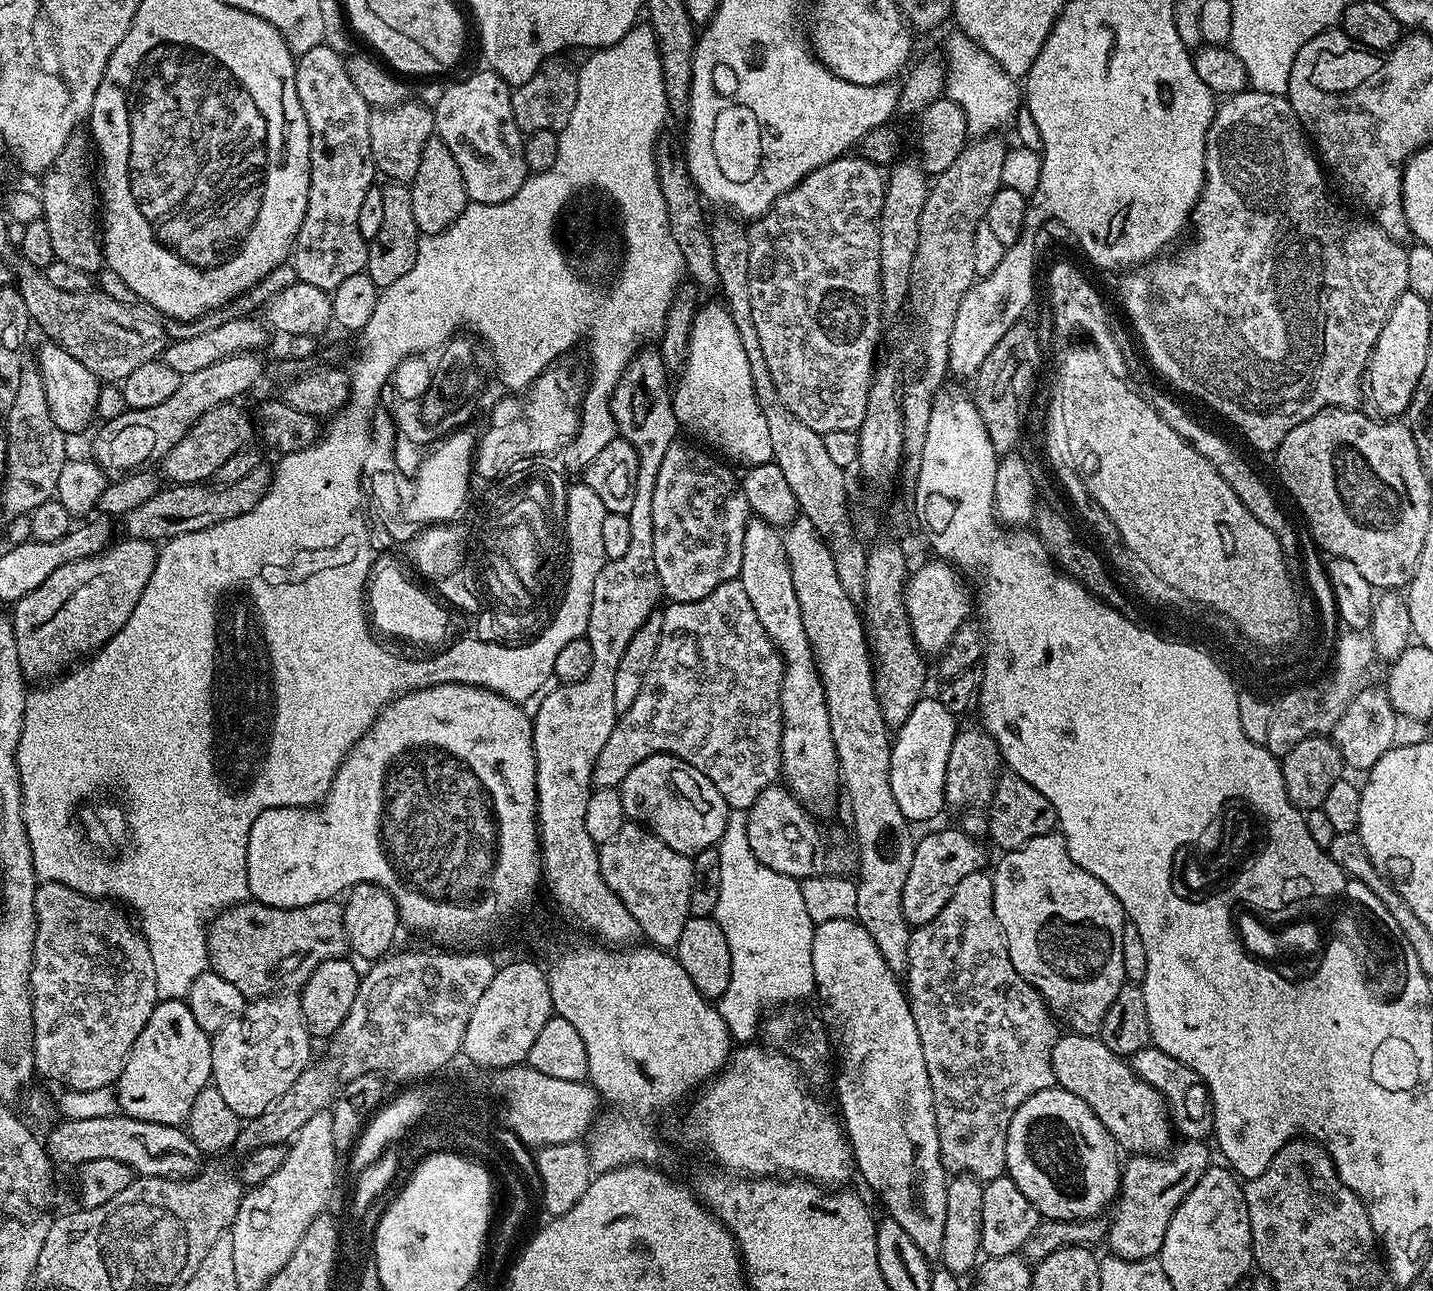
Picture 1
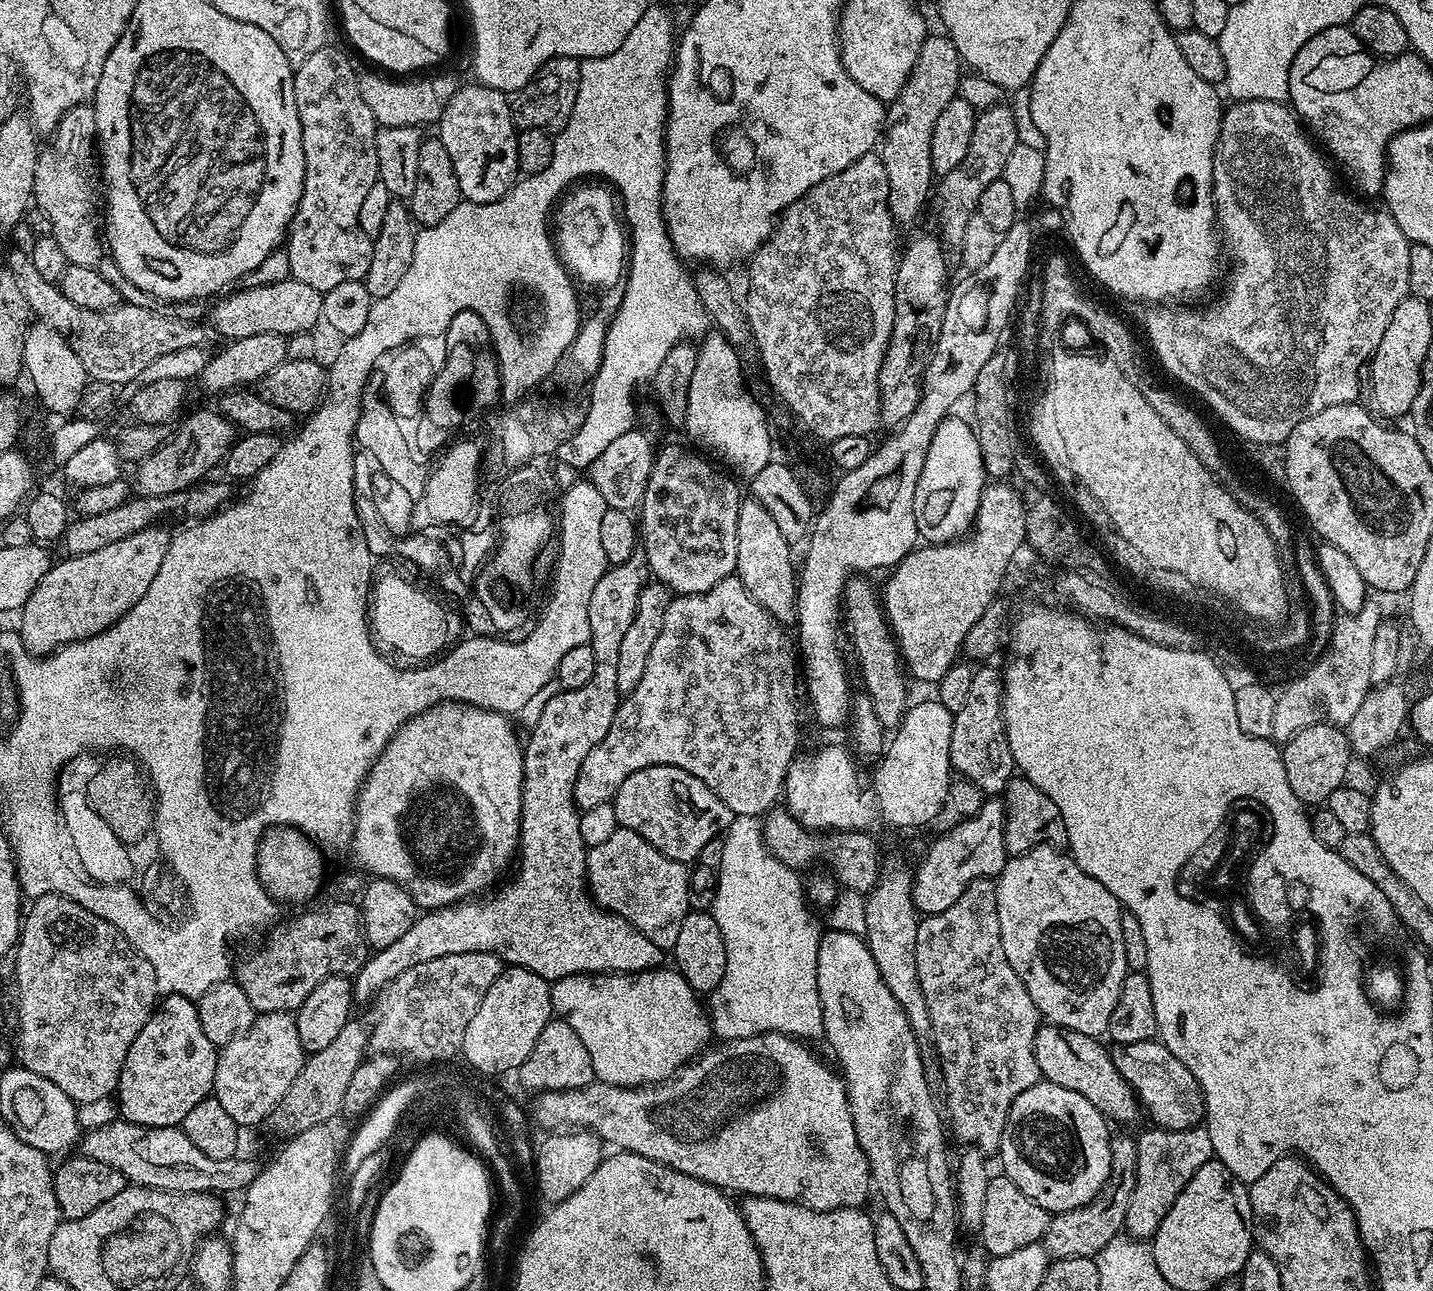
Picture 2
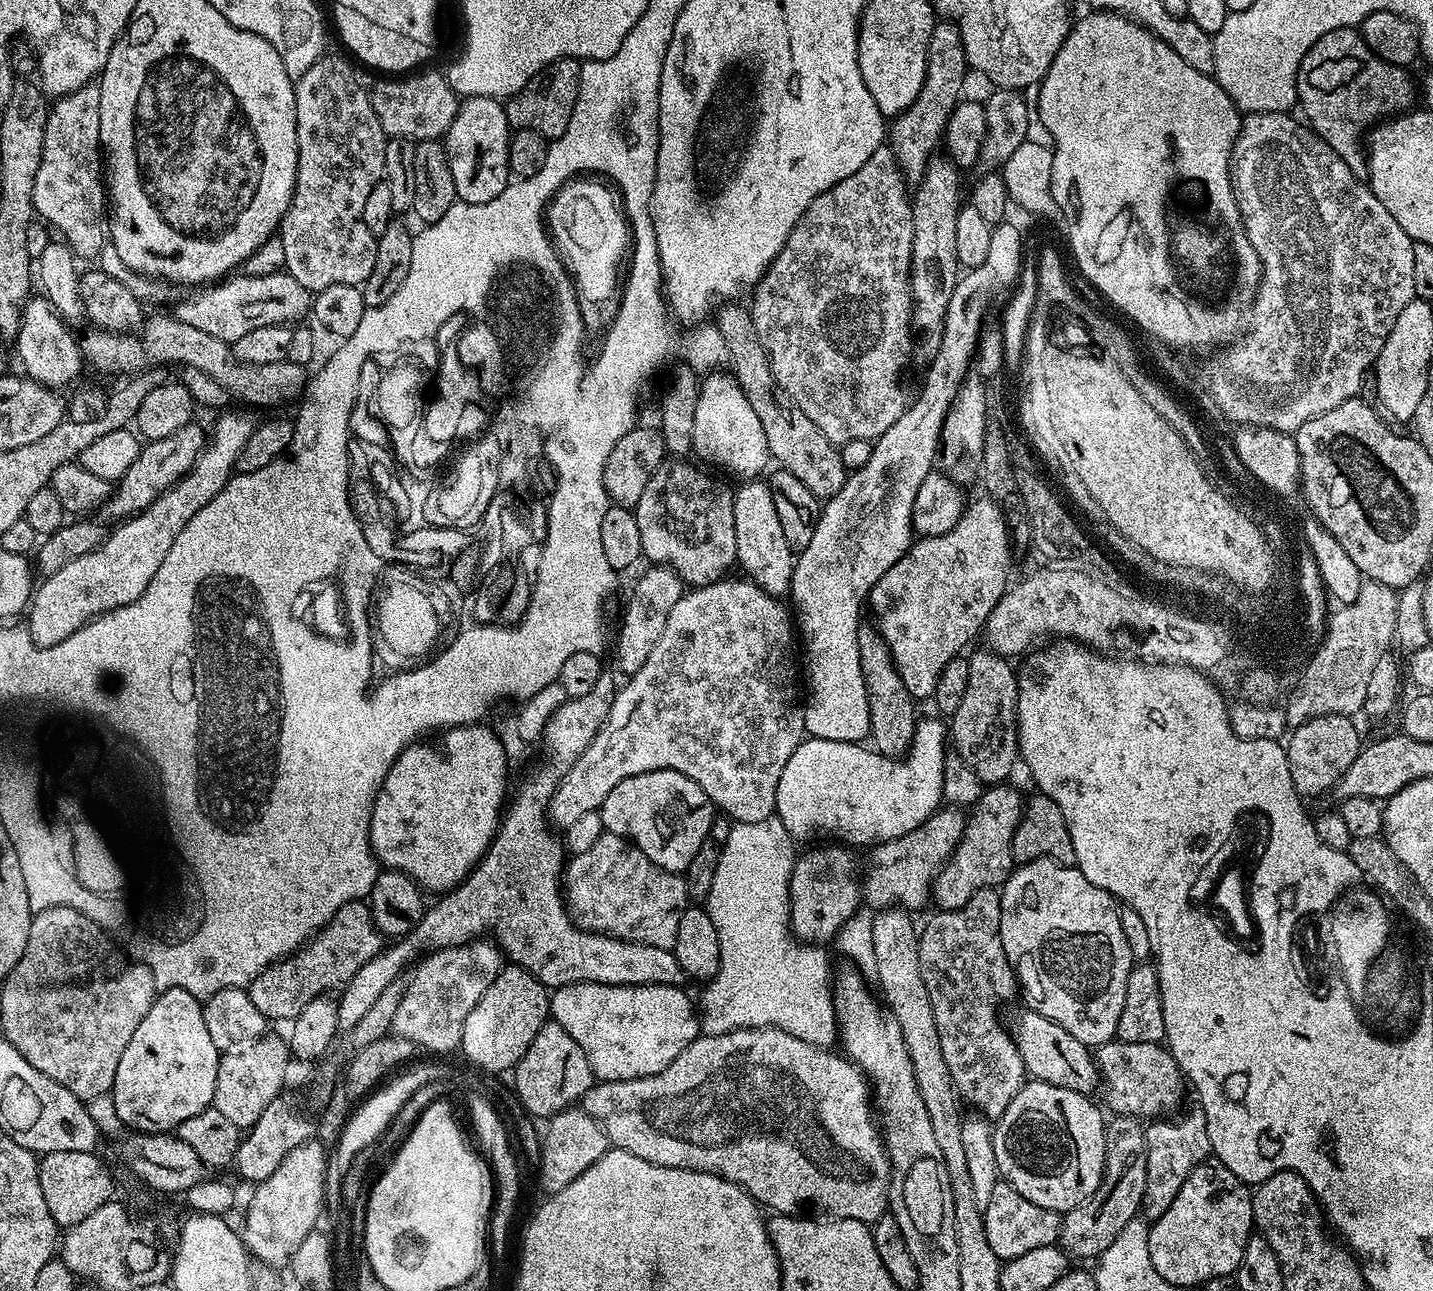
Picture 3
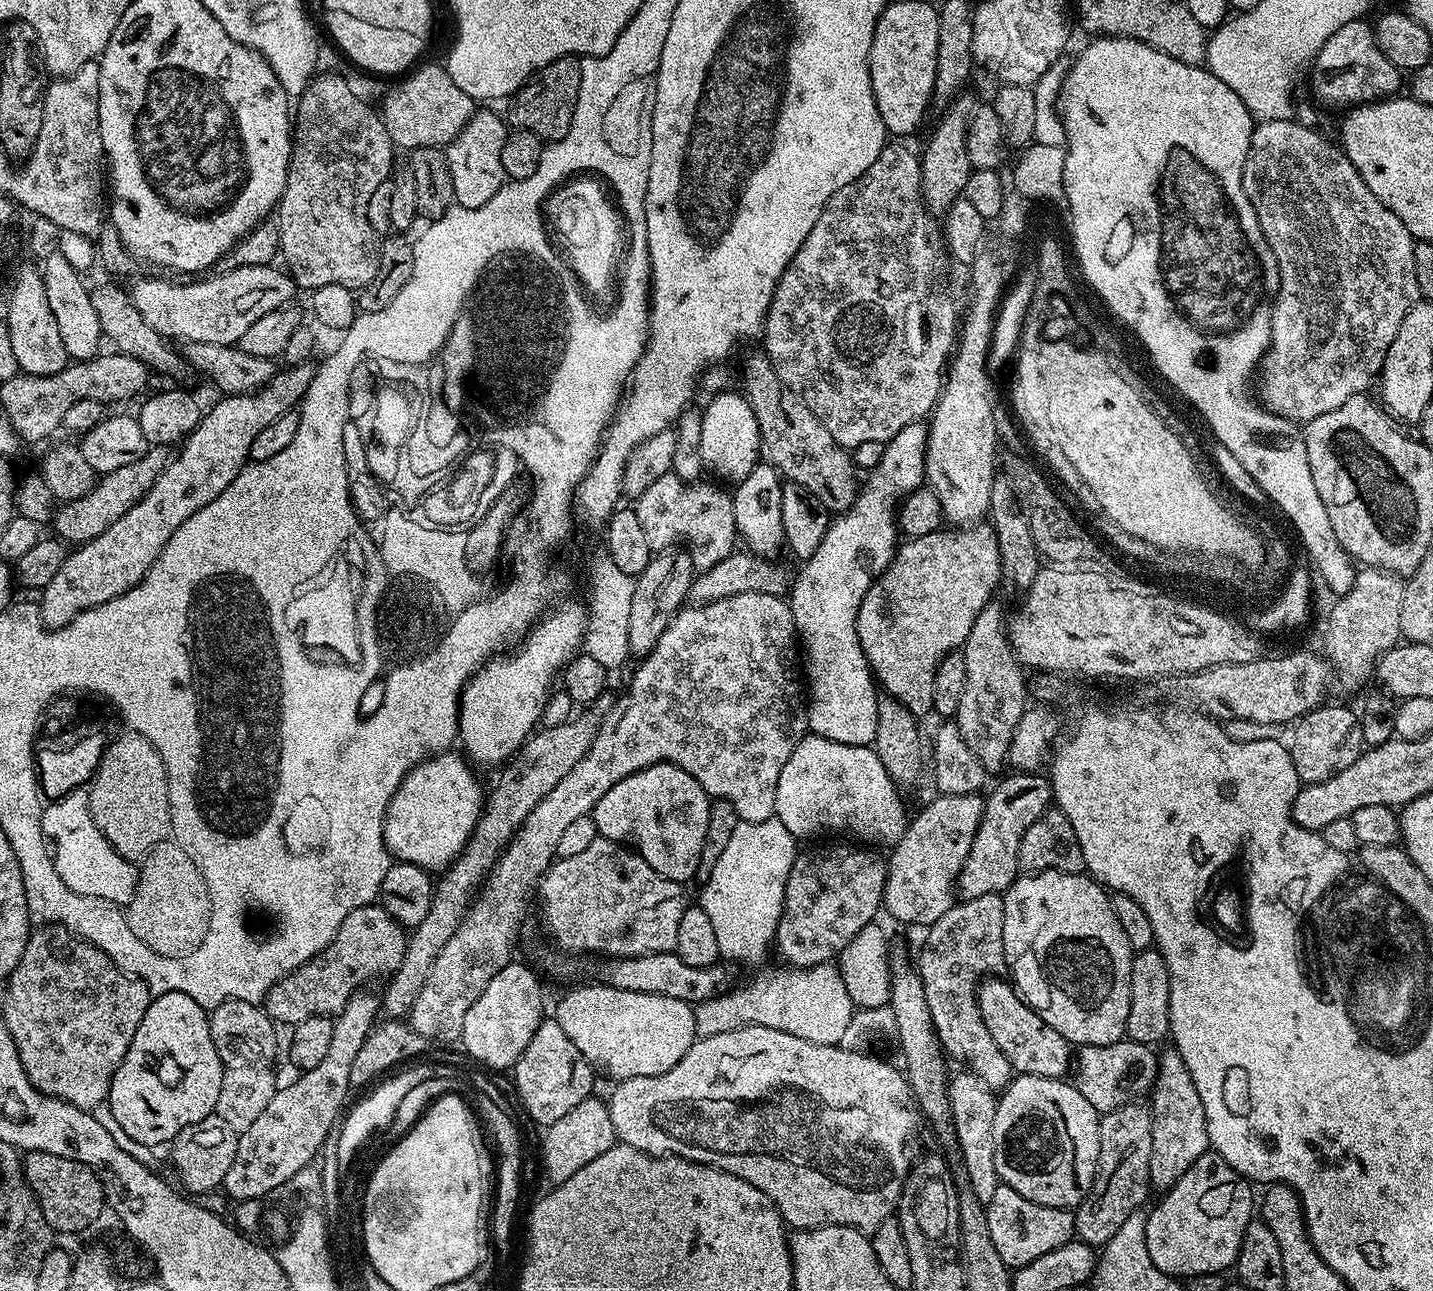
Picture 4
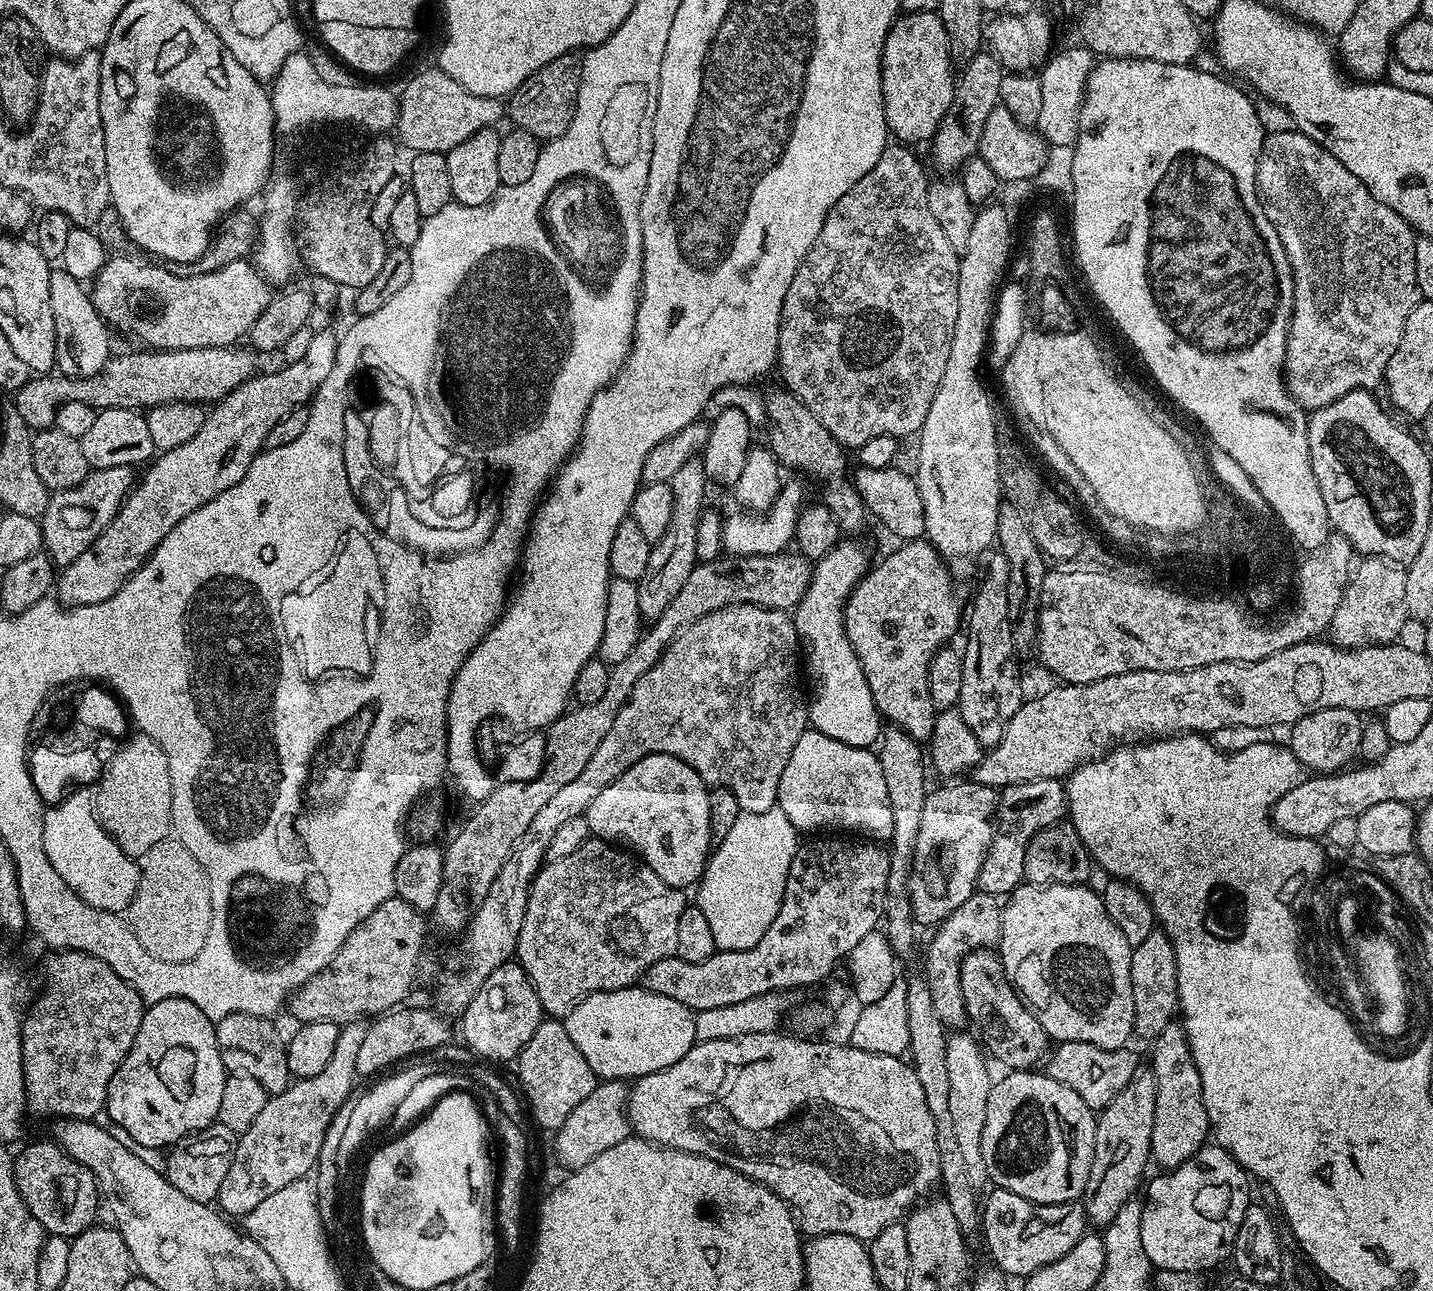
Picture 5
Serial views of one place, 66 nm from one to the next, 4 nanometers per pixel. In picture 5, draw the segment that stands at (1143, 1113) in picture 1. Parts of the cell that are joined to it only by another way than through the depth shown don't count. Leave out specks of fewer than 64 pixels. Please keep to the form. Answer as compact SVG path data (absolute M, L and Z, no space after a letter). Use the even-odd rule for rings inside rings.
M981 950L964 957L960 963L960 985L965 1017L970 1024L972 1020L987 1055L993 1061L1001 1060L1008 1070L1032 1070L1039 1065L1036 1064L1039 1060L1041 1063L1047 1057L1050 1038L1046 1030L1042 1030L1035 1011L1013 988L995 951Z

